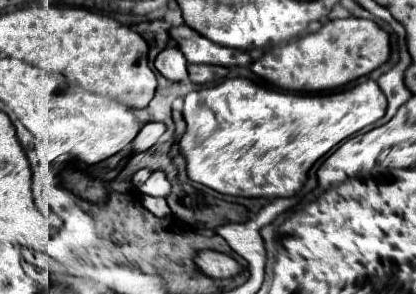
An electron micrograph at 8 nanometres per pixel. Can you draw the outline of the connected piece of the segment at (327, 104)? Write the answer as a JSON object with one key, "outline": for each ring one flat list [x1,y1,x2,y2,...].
{"outline":[[226,79,220,85,192,91,184,99,186,133,180,149,186,157,188,177,218,193,234,197,290,197,300,191,310,167,340,141,376,123,386,113,386,97,376,81,334,93,298,95,258,85,250,79]]}

